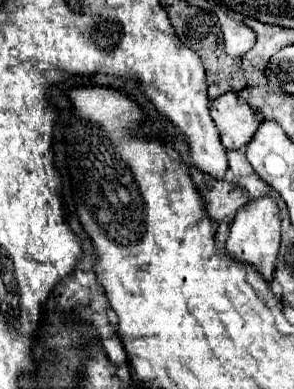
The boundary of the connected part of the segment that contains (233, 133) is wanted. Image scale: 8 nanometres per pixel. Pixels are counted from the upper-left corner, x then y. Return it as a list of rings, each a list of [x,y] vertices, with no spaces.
[[[224,93],[210,105],[210,115],[226,149],[240,149],[248,145],[260,125],[248,103],[238,103],[236,97],[236,93]]]

